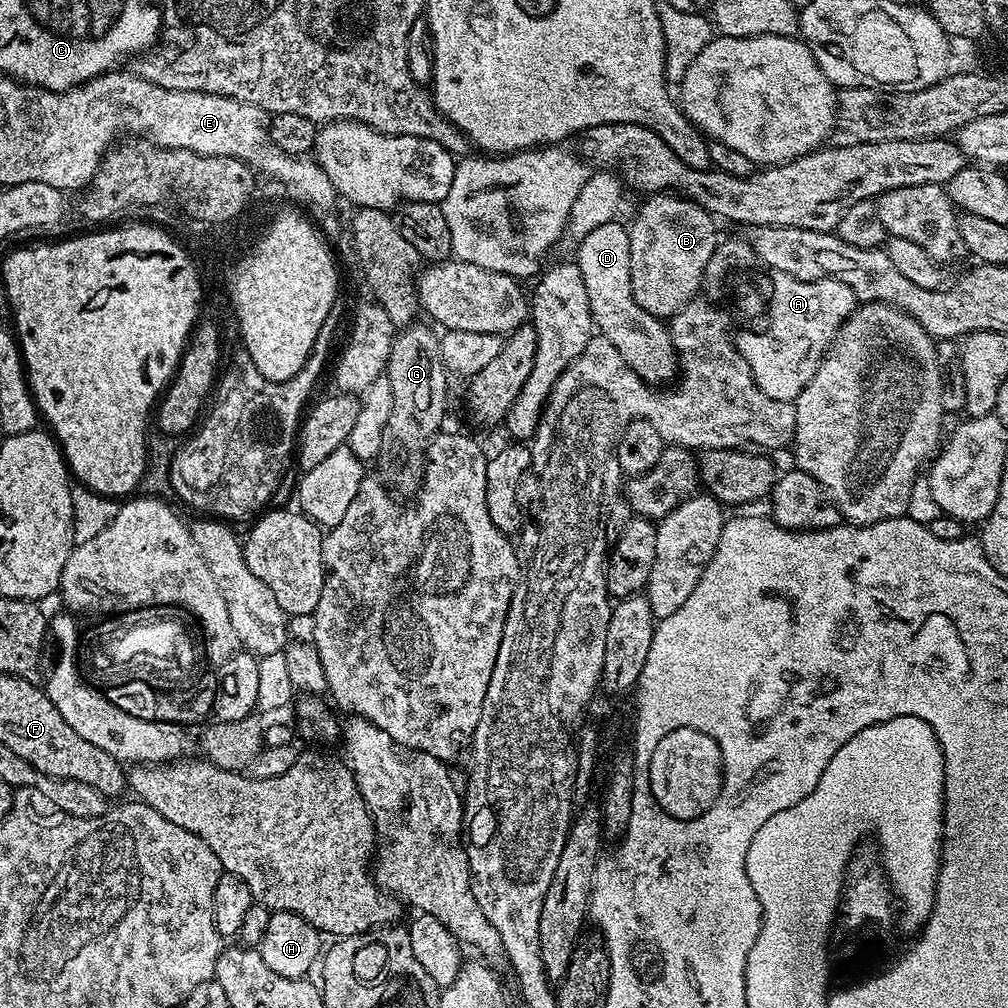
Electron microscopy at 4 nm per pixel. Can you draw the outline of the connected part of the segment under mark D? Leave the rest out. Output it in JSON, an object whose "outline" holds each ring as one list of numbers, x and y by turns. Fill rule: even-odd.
{"outline":[[615,220,603,226,598,226,595,230,590,230,586,237,577,243,578,256,575,257,574,261,579,266,584,280,593,325,597,328,597,331,614,344,623,360,643,380,651,384,659,384,658,382,666,382,677,375,678,353,673,344,671,329,659,317,650,314,634,301,633,288,630,286,628,228,620,223,621,221]]}

